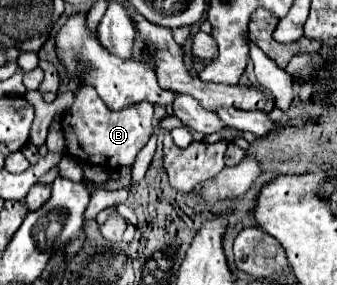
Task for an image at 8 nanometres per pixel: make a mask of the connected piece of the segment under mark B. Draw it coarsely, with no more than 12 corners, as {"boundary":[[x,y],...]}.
{"boundary":[[88,84],[62,116],[66,154],[132,166],[154,130],[144,100],[110,112]]}

